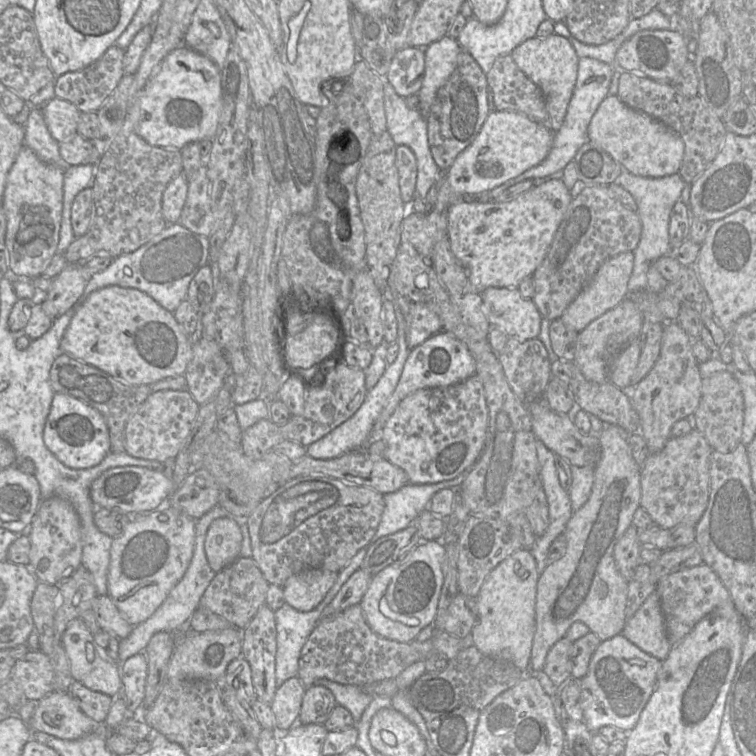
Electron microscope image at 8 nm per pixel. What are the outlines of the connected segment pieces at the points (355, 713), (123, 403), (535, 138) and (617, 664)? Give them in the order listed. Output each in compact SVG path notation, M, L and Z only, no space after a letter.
M319 679L314 685L328 688L333 693L337 704L351 713L355 723L360 721L374 697L359 686L339 684L328 679Z
M61 353L50 369L50 383L55 393L73 396L90 405L104 417L110 439L110 451L125 453L125 429L128 420L153 392L148 385L122 383L106 372Z
M492 109L476 138L447 170L452 190L459 195L481 193L519 176L546 158L553 144L554 133L524 114Z
M623 634L602 641L593 654L587 674L580 680L584 722L594 734L603 726L631 731L655 691L662 661L647 654Z

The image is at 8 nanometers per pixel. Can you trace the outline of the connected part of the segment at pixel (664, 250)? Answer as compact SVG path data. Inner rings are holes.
M623 169L614 181L627 190L637 204L637 214L642 224L640 241L633 251L634 265L628 282L628 294L647 288L647 271L660 257L667 255L669 250L669 221L674 204L680 200L681 191L686 182L679 173L664 177L644 177L634 175Z

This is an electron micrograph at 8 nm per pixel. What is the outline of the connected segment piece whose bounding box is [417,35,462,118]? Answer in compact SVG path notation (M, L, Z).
M448 35L428 45L425 51L425 72L419 96L419 113L427 118L437 91L454 71L462 47Z

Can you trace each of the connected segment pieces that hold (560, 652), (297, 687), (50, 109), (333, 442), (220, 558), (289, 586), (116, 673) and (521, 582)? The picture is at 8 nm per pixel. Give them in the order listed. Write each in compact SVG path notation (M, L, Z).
M563 637L550 649L546 656L543 671L557 687L564 685L571 675L570 651L573 642Z
M298 677L277 688L270 707L276 718L276 730L287 731L297 724L306 687Z
M56 98L42 106L46 126L51 136L58 142L66 142L77 133L81 112L70 102Z
M395 305L395 315L398 325L398 354L395 361L389 364L376 385L370 389L365 397L364 402L360 408L351 416L348 420L341 425L333 429L330 433L310 444L306 448L306 454L314 459L328 460L341 456L349 451L362 450L364 446L367 446L370 442L370 434L373 429L374 423L379 417L381 411L385 407L393 391L395 390L397 383L400 379L405 361L409 355L411 349L408 348L405 339L405 318L398 305Z
M230 518L215 519L209 526L204 548L210 568L218 573L240 557L243 535Z
M306 569L289 577L282 590L285 602L300 612L315 609L336 582L338 572Z
M81 618L68 622L61 638L61 644L66 652L71 676L90 690L104 693L110 697L119 697L122 688L120 679L121 664L104 660L95 649L94 635Z
M519 549L498 564L484 580L477 601L477 621L472 629L474 646L484 655L529 671L536 631L536 597L540 574L531 549Z

